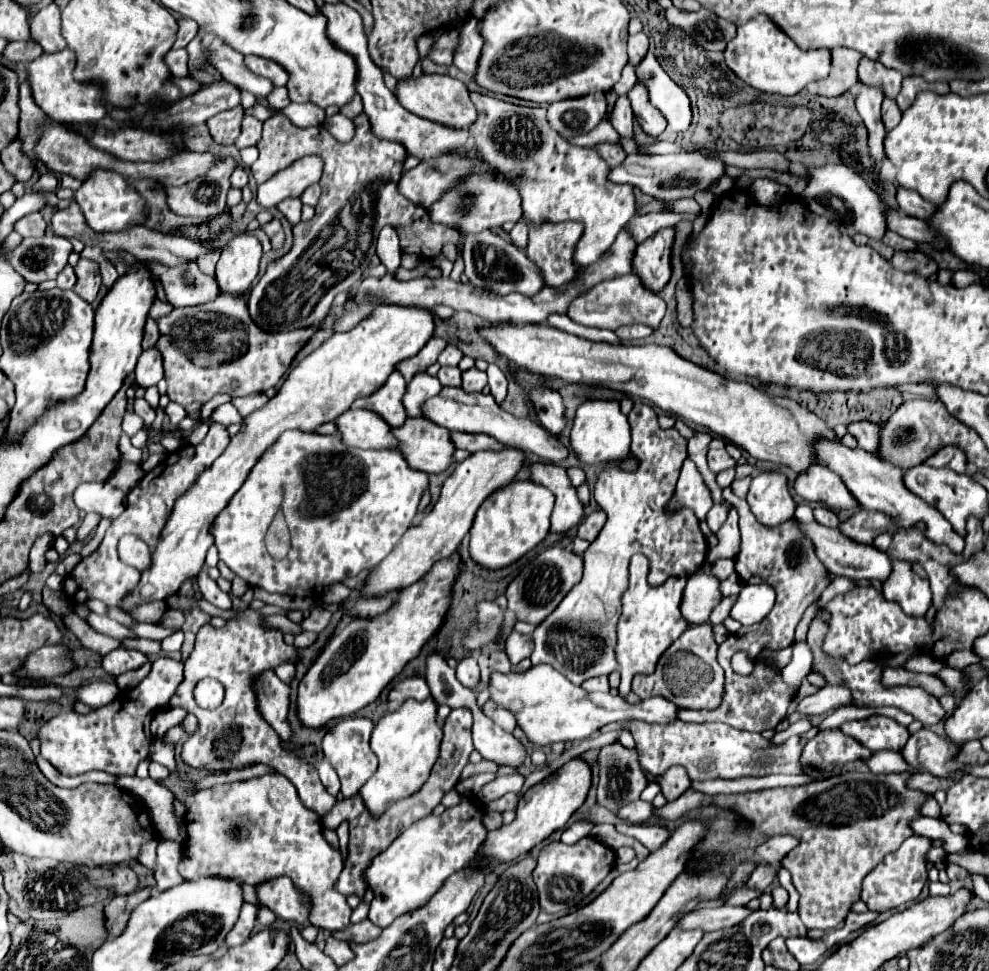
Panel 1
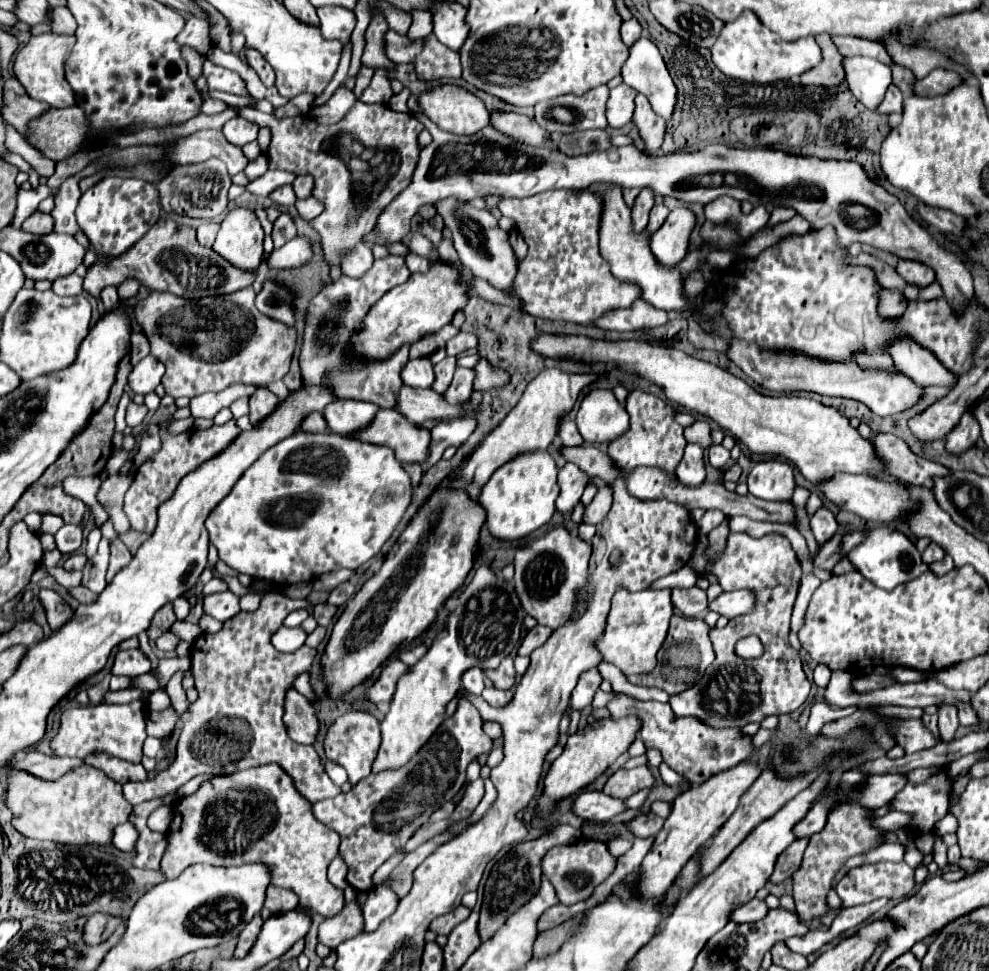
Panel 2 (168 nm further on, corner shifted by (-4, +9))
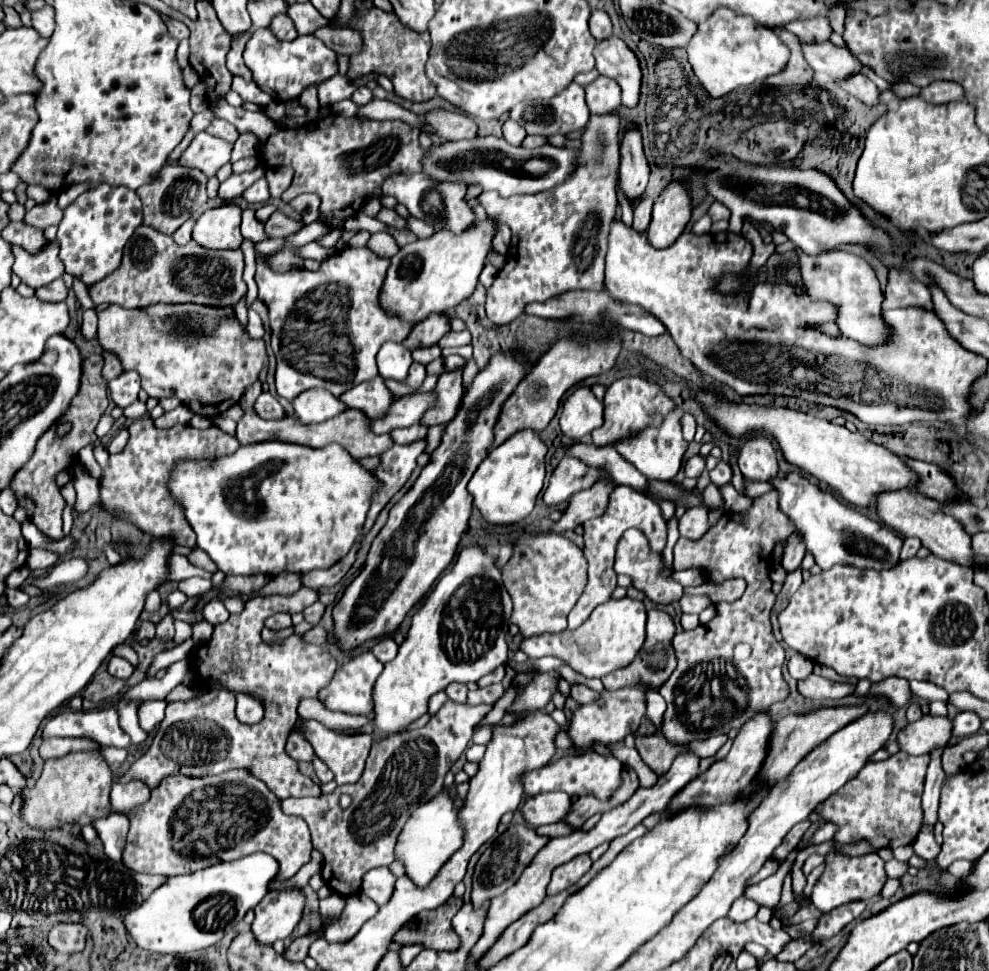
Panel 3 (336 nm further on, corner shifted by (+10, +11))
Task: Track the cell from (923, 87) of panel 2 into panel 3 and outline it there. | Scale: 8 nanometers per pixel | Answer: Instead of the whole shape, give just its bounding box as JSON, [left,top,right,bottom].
[920,80,964,104]

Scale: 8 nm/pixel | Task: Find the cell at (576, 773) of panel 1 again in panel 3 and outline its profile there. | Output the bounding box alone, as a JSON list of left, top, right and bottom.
[568,688,648,748]

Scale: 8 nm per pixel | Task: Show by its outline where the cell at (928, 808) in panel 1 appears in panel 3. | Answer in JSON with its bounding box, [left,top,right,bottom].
[818,752,930,850]

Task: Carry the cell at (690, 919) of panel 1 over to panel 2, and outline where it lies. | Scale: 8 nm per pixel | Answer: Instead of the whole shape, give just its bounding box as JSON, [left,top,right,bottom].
[730,898,768,922]

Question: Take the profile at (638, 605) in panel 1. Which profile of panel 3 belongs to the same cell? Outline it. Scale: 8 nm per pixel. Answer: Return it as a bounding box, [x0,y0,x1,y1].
[520,598,646,678]

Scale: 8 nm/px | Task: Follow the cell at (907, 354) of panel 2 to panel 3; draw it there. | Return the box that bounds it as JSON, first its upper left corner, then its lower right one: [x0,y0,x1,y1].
[800,250,888,344]

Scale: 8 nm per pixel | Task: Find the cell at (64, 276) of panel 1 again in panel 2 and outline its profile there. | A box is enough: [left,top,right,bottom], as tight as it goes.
[52,272,82,296]

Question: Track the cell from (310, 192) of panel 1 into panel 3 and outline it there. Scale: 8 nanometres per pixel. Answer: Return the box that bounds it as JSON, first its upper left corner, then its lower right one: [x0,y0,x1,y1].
[266,166,294,200]

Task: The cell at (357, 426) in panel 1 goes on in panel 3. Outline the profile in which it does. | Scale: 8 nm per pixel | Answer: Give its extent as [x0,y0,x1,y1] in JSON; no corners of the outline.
[292,388,346,424]

